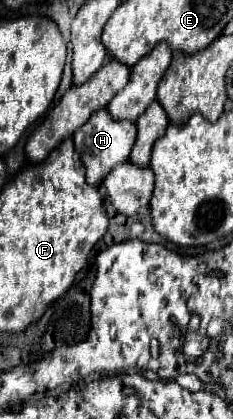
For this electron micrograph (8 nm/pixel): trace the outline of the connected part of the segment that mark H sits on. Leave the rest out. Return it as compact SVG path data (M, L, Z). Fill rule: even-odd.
M97 110L83 126L73 134L73 142L77 146L77 152L81 154L81 162L87 170L87 182L91 186L99 186L105 180L105 174L117 164L123 164L129 160L131 148L135 144L135 122L119 122L109 116L109 112Z

